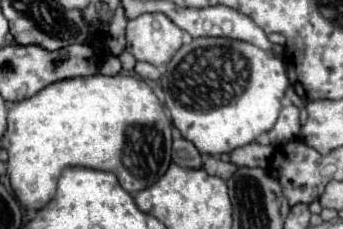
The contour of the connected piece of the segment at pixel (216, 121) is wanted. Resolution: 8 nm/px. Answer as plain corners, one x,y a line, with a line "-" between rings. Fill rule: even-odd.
194,38
170,60
162,90
174,126
202,154
232,152
268,132
290,86
280,56
270,56
254,44
232,38

